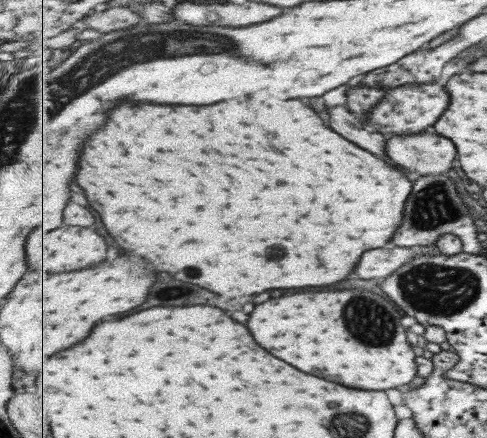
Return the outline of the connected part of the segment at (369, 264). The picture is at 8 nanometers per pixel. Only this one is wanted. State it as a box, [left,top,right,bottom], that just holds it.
[356,246,421,280]

